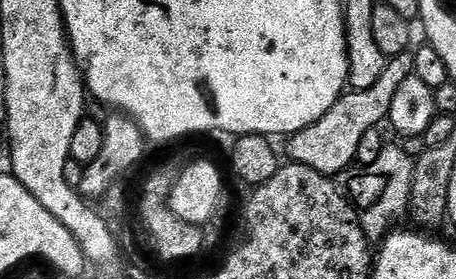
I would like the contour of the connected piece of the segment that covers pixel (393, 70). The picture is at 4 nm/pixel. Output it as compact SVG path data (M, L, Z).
M403 54L393 57L387 63L386 69L380 74L379 81L370 89L347 91L334 103L332 110L324 114L316 122L312 122L304 130L295 132L289 137L286 152L289 159L300 166L308 166L320 174L334 178L357 161L357 148L361 139L369 131L377 129L390 115L392 98L396 98L396 90L412 75L414 71L414 57Z

